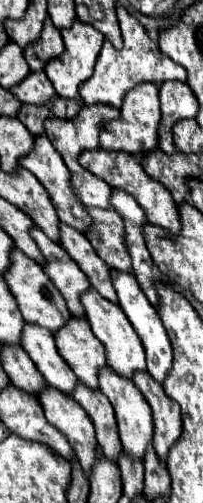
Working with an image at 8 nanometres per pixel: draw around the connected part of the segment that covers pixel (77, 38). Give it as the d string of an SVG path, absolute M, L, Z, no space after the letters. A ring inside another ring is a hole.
M76 19L70 29L62 31L62 39L64 39L66 51L60 55L60 59L54 59L54 61L48 63L46 75L48 75L48 79L52 81L56 93L62 99L72 99L72 101L82 103L82 99L78 95L78 87L86 79L90 79L92 69L94 69L94 63L96 63L96 57L98 57L98 53L102 49L102 43L104 43L104 35L98 29L94 29L94 27L86 25L86 23L78 23L78 19Z

